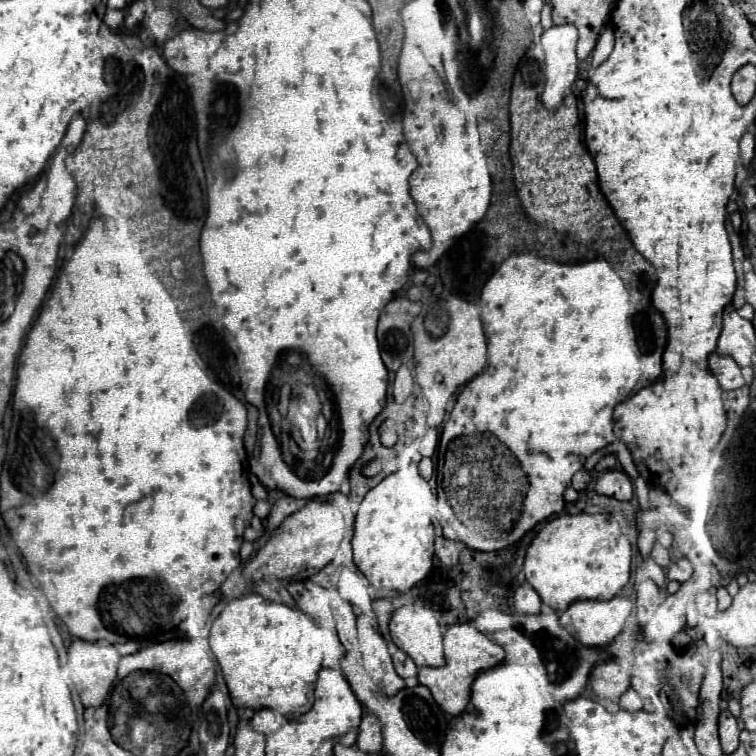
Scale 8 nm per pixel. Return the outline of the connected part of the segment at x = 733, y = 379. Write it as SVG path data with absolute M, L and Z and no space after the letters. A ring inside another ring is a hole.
M711 354L709 356L709 368L717 376L717 382L723 390L735 390L735 388L741 388L745 384L745 380L741 376L741 368L729 356Z

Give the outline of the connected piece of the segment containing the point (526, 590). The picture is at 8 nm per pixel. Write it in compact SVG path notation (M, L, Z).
M525 582L515 590L515 608L519 612L539 612L539 606L541 606L541 598L531 584Z

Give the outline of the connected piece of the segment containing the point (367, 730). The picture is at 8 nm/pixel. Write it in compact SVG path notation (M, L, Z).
M371 712L361 716L357 746L365 752L377 752L383 748L383 726Z

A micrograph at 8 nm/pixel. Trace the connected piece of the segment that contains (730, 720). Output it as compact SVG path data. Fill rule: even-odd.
M727 710L719 714L719 740L721 740L721 748L725 754L733 754L739 748L737 720Z

